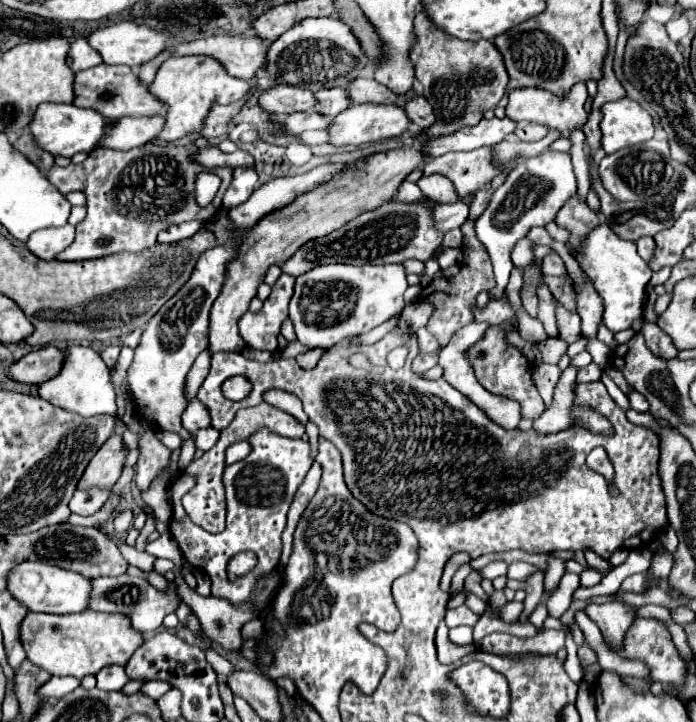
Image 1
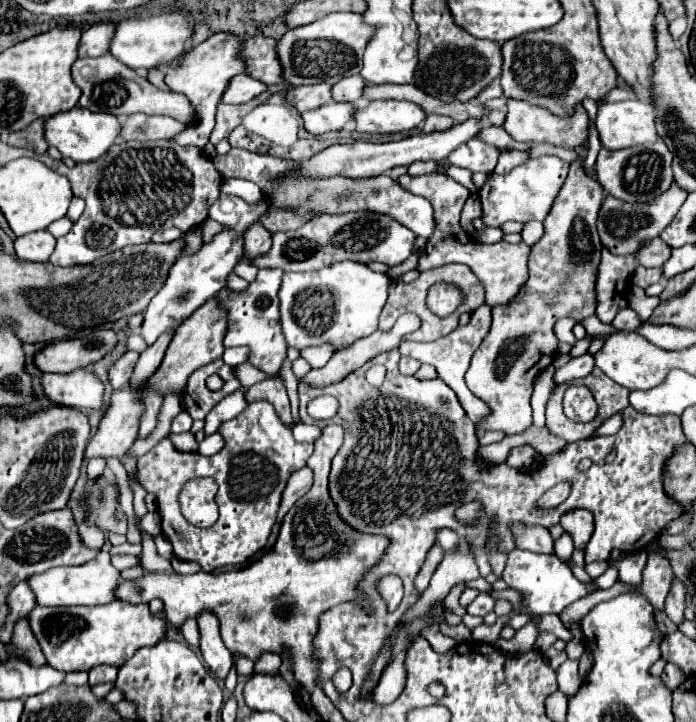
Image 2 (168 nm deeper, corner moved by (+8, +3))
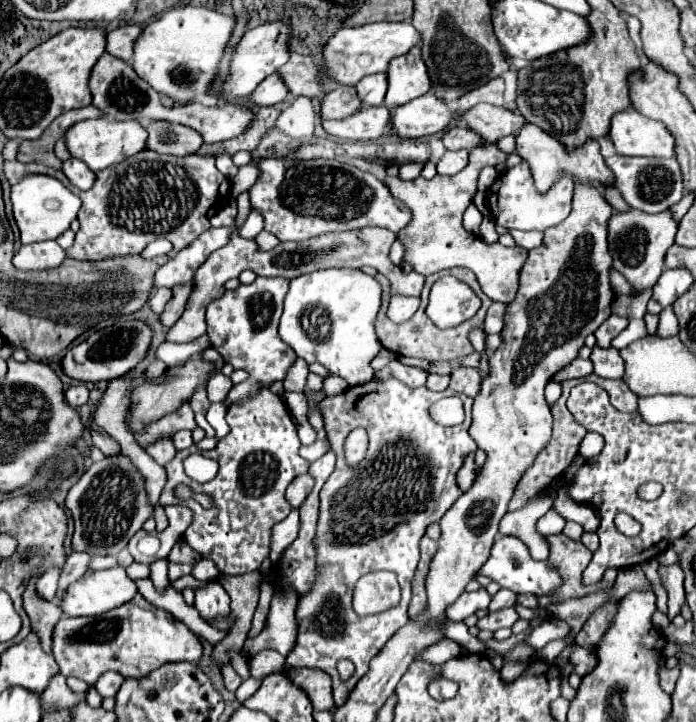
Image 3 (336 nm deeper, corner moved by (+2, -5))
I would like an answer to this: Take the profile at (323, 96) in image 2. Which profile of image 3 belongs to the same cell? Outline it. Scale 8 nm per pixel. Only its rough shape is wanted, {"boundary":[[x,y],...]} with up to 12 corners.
{"boundary":[[354,87],[322,97],[322,119],[344,119],[362,107]]}

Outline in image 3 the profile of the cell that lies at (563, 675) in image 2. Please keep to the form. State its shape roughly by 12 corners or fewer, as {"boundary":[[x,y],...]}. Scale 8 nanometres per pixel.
{"boundary":[[574,647],[572,671],[580,677],[596,667],[596,655]]}

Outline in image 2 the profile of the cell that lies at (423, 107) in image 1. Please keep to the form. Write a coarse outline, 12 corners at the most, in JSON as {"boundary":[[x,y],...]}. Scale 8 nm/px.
{"boundary":[[428,115],[422,131],[446,131],[454,125],[450,117]]}

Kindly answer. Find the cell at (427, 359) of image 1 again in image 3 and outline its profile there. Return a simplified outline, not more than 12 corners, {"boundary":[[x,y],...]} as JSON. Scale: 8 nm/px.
{"boundary":[[392,361],[374,377],[394,375],[408,387],[422,387],[428,371]]}

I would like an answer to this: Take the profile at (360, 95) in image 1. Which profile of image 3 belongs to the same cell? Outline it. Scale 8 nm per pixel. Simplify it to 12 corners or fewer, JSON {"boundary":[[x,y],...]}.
{"boundary":[[486,103],[460,119],[488,141],[518,133],[526,123],[504,107]]}

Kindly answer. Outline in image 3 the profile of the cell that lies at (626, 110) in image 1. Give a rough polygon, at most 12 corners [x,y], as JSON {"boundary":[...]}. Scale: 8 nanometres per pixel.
{"boundary":[[636,109],[612,119],[616,153],[672,157],[674,137]]}

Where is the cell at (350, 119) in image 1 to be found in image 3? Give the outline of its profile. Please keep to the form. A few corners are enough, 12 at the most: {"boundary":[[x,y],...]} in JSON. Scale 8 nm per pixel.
{"boundary":[[430,93],[396,107],[402,139],[442,133],[454,111]]}

